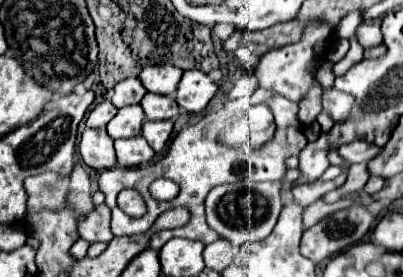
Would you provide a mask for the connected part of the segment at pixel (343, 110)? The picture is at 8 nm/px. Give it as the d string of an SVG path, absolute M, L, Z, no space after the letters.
M336 88L324 92L322 100L324 100L324 110L334 118L334 122L348 118L350 108L352 108L352 102L354 102L352 96L348 96L344 92L338 92Z

